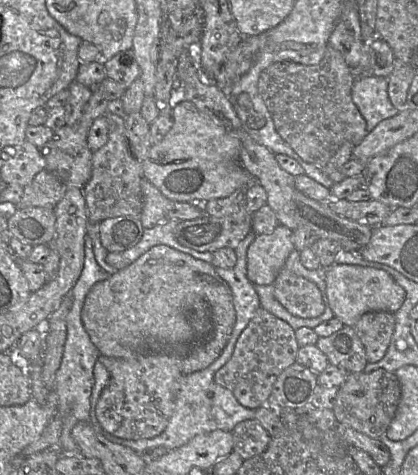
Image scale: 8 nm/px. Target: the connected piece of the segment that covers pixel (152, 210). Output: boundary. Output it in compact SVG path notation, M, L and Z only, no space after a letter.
M142 178L141 189L143 194L143 209L139 216L143 227L152 228L160 223L168 222L166 220L167 209L174 206L175 202L164 196L147 179Z

